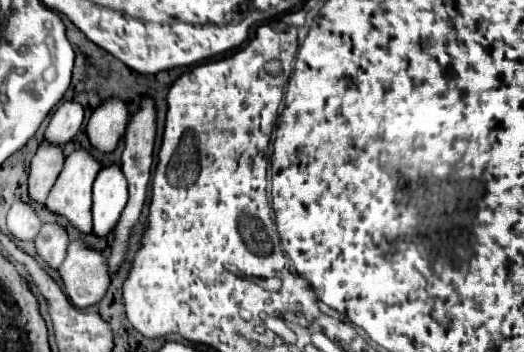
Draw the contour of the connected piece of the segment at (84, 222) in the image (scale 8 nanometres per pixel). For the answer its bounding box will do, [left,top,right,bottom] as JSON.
[46,149,100,233]

